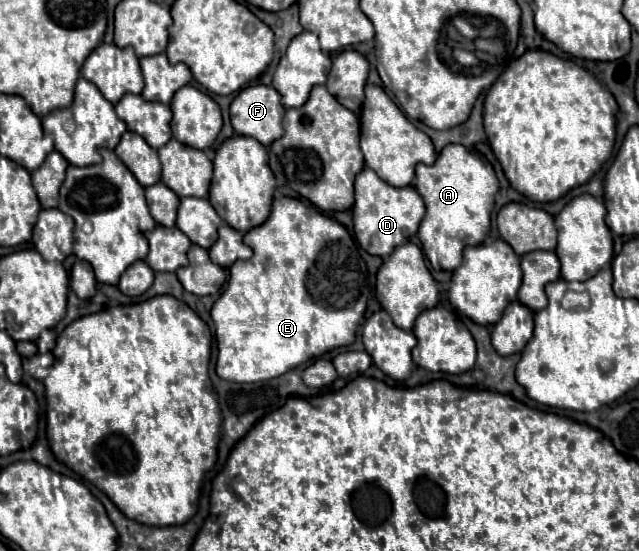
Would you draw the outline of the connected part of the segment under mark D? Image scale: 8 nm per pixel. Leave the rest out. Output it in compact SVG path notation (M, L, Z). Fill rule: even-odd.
M368 167L362 173L358 173L354 187L356 187L356 203L352 207L354 235L362 249L366 249L370 255L388 257L394 251L394 247L406 243L410 237L416 235L426 207L414 187L392 187L384 183Z

